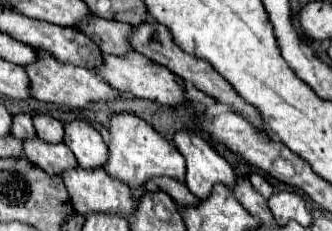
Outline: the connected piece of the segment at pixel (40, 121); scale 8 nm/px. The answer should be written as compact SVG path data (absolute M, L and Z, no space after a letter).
M34 115L36 135L46 143L62 143L64 141L64 125L50 115Z

